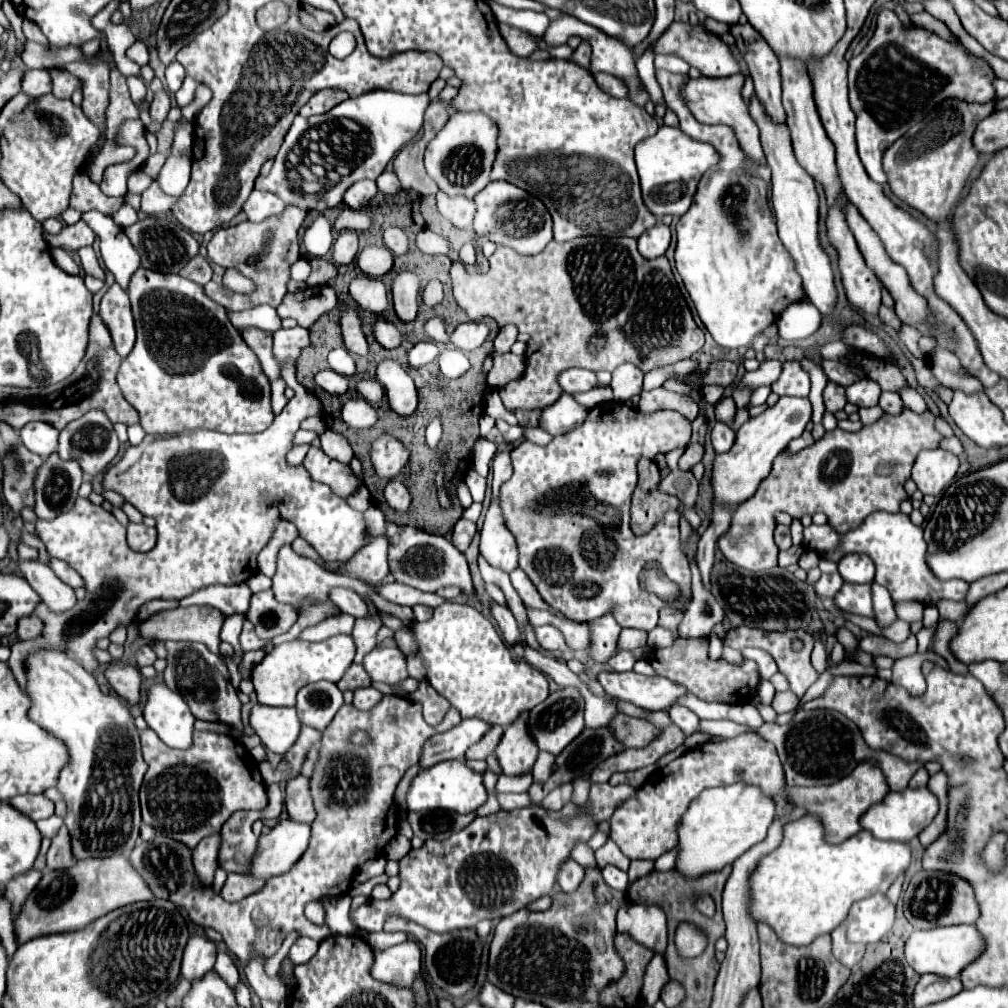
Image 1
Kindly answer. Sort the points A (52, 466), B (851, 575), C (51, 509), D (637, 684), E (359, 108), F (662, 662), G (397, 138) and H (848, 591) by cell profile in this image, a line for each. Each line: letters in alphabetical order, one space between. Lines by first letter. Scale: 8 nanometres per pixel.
A C
B
D
E G
F
H

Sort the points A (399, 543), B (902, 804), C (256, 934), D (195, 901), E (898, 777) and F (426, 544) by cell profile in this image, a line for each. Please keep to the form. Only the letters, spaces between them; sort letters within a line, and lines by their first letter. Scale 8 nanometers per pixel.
A F
B
C D
E

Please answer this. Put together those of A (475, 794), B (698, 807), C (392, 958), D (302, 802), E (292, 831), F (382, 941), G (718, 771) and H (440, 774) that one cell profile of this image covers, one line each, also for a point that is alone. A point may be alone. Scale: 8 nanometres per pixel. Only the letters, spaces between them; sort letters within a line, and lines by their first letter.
A H
B
C
D
E
F
G

